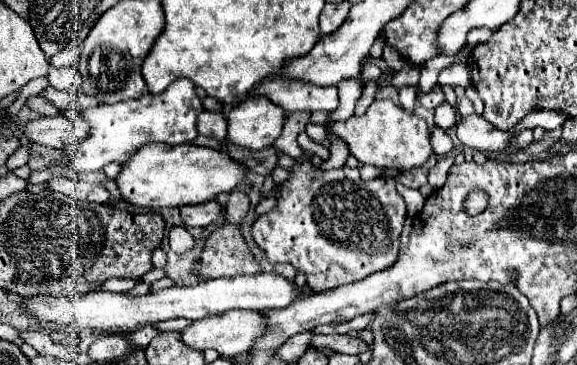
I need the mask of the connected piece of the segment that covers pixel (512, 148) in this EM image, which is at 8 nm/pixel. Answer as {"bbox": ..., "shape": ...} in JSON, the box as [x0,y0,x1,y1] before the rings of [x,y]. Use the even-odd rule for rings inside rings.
{"bbox":[456,114,533,152],"shape":[[[470,114],[456,126],[460,142],[478,152],[516,152],[533,141],[532,130],[523,130],[518,136],[510,138],[506,131],[490,126],[490,122],[486,122],[486,118],[480,114]]]}

